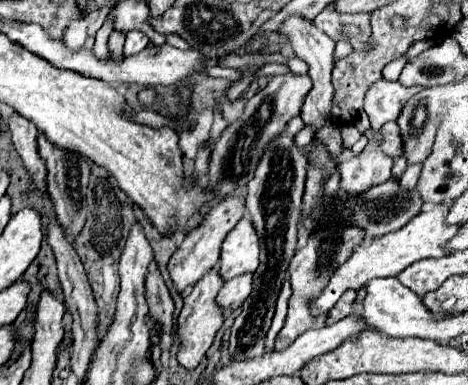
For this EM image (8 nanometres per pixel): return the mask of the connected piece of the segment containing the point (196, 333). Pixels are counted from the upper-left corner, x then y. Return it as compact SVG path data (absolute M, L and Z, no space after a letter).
M213 267L209 273L205 273L205 277L201 277L193 285L193 291L185 297L183 311L181 311L179 319L177 319L177 333L179 333L179 339L181 339L181 349L177 353L177 359L187 369L195 369L199 365L201 357L211 347L213 337L215 337L217 329L223 323L223 313L221 313L221 307L217 303L217 293L221 291L221 287L223 287L225 281L221 279L221 275L219 275L217 269L219 267Z

